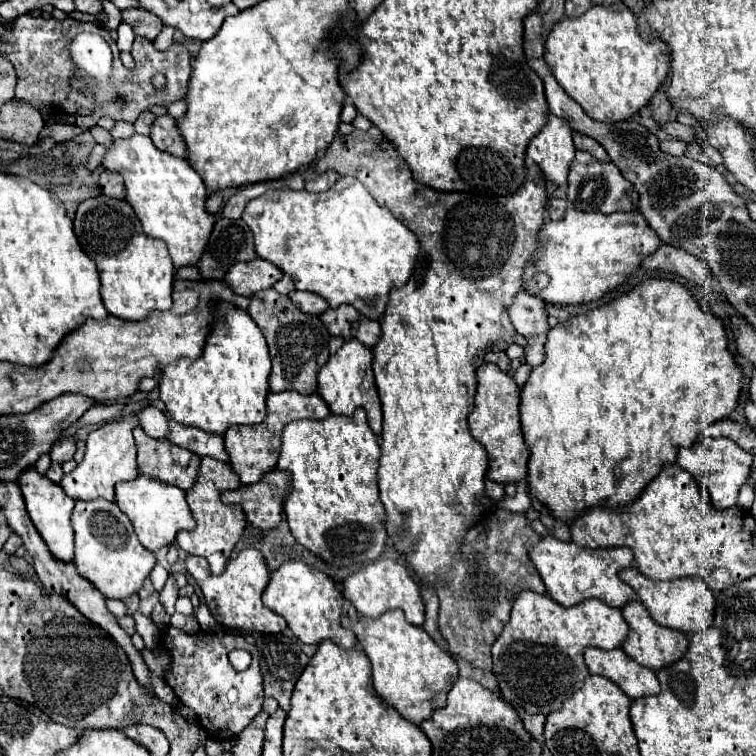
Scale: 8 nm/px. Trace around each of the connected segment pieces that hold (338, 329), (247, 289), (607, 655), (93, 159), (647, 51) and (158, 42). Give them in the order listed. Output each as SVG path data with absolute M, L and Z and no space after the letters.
M340 305L338 309L324 311L320 319L332 337L342 337L344 341L348 341L352 337L350 327L358 319L358 311L354 311L354 307L350 305Z
M254 259L246 263L236 263L228 273L226 273L226 283L238 293L252 297L254 293L262 289L270 289L276 281L282 279L282 269L278 269L274 263L264 261L264 259Z
M586 649L586 665L592 675L602 675L614 681L630 699L638 699L644 695L660 693L660 683L656 673L648 667L638 665L630 659L622 649Z
M96 145L96 147L92 149L90 159L88 159L88 167L90 167L90 171L94 171L94 169L102 163L104 155L106 155L106 147L104 147L104 145Z
M614 3L610 7L592 5L580 17L566 17L546 39L546 63L562 85L562 89L584 109L584 113L598 123L626 121L642 107L650 103L654 93L668 81L670 73L670 49L660 39L644 41L638 33L636 17L626 9L624 3Z
M164 26L161 33L154 40L155 48L159 51L167 50L173 43L175 29L170 26Z

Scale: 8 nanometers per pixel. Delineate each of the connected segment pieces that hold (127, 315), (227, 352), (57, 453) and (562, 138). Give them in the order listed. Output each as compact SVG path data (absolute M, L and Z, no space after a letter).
M98 195L92 199L86 199L82 205L78 205L76 217L74 217L74 231L76 237L84 249L84 253L96 263L100 273L100 291L104 305L108 313L126 319L126 321L140 321L146 319L152 311L166 311L172 305L172 281L174 281L174 265L168 255L168 247L164 241L152 239L144 233L142 223L138 221L134 209L126 199Z
M222 305L204 353L196 359L178 359L160 377L160 399L170 417L188 427L224 435L232 425L256 425L266 417L270 355L258 325L242 309Z
M62 437L54 445L50 457L52 457L52 461L64 463L64 461L70 461L74 457L74 453L76 453L76 437Z
M550 115L548 125L530 141L528 157L542 169L544 177L556 185L568 183L568 169L574 159L572 129L566 119Z

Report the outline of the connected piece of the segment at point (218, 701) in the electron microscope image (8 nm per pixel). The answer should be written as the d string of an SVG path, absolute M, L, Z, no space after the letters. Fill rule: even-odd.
M168 627L162 631L160 647L164 647L172 659L170 667L164 671L164 681L178 699L190 707L198 723L204 731L218 739L234 739L250 721L262 711L264 691L262 691L262 673L258 667L258 651L250 645L244 635L216 631L216 633L184 633L176 627ZM234 649L244 649L252 655L252 663L246 671L236 671L230 661L228 653Z

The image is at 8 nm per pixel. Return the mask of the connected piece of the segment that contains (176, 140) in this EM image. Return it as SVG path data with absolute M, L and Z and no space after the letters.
M170 115L158 117L152 125L152 133L150 133L154 145L160 151L166 151L170 155L178 155L178 157L188 157L188 147L178 131L176 119Z

